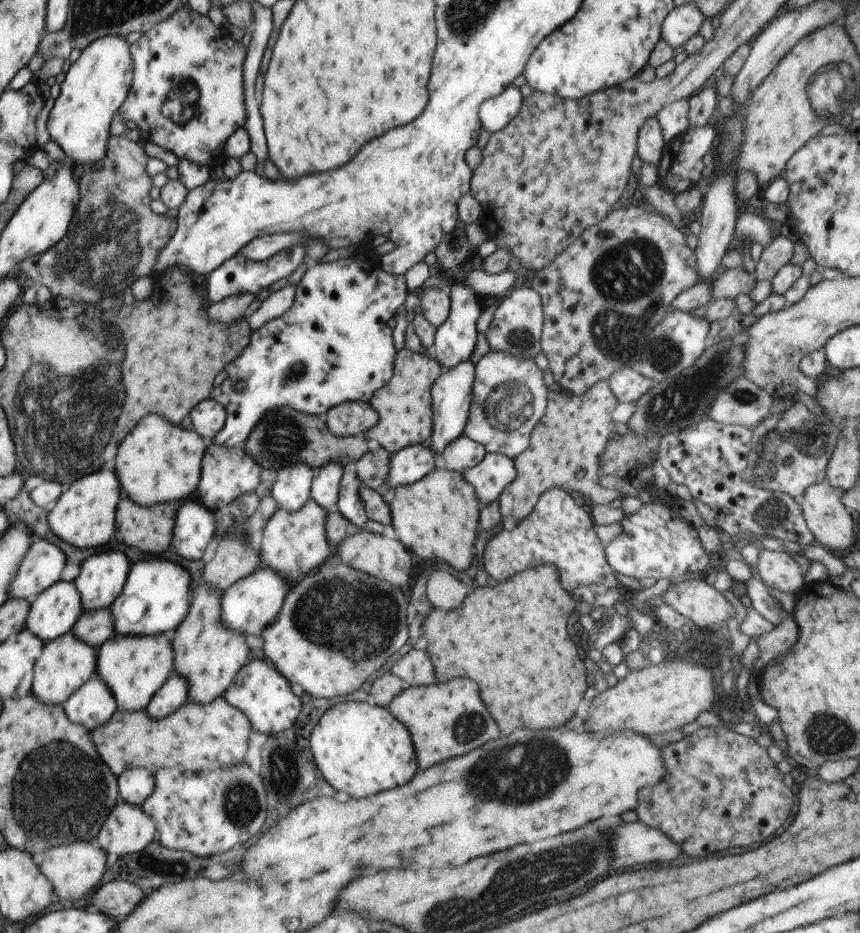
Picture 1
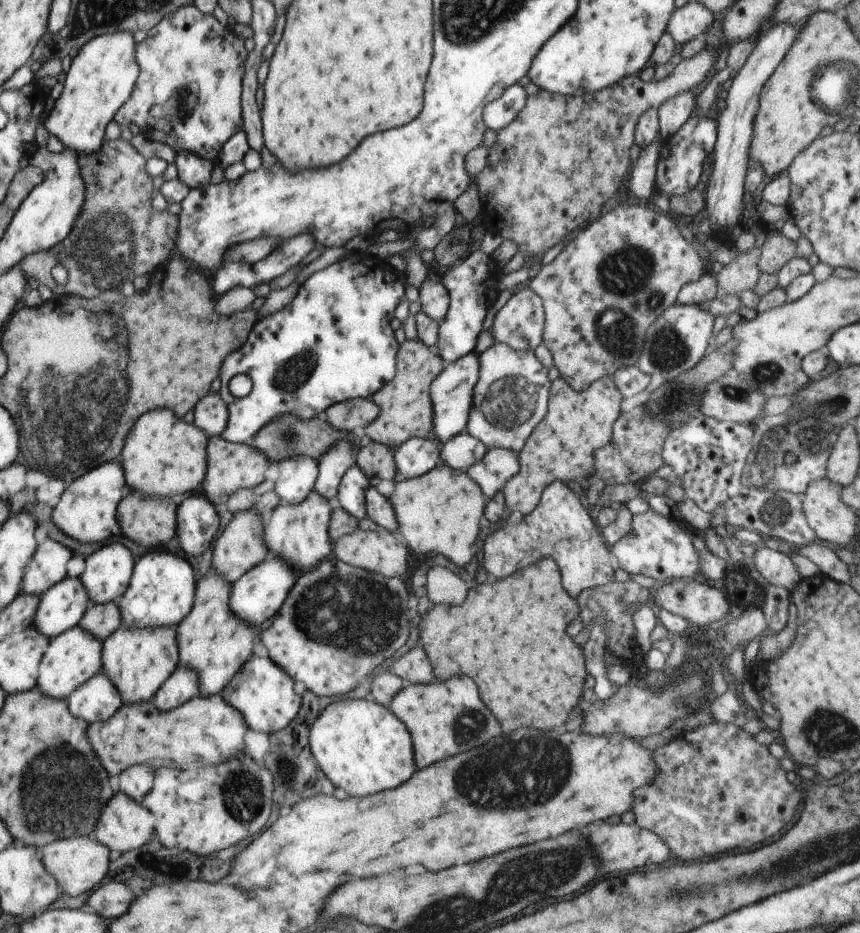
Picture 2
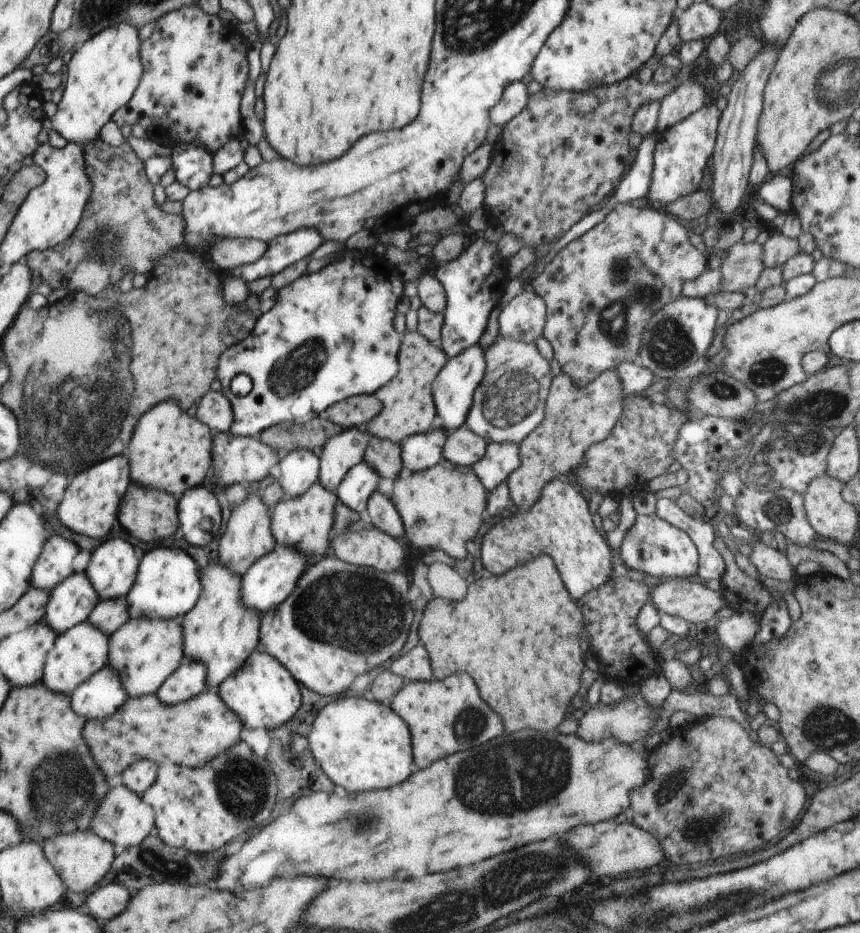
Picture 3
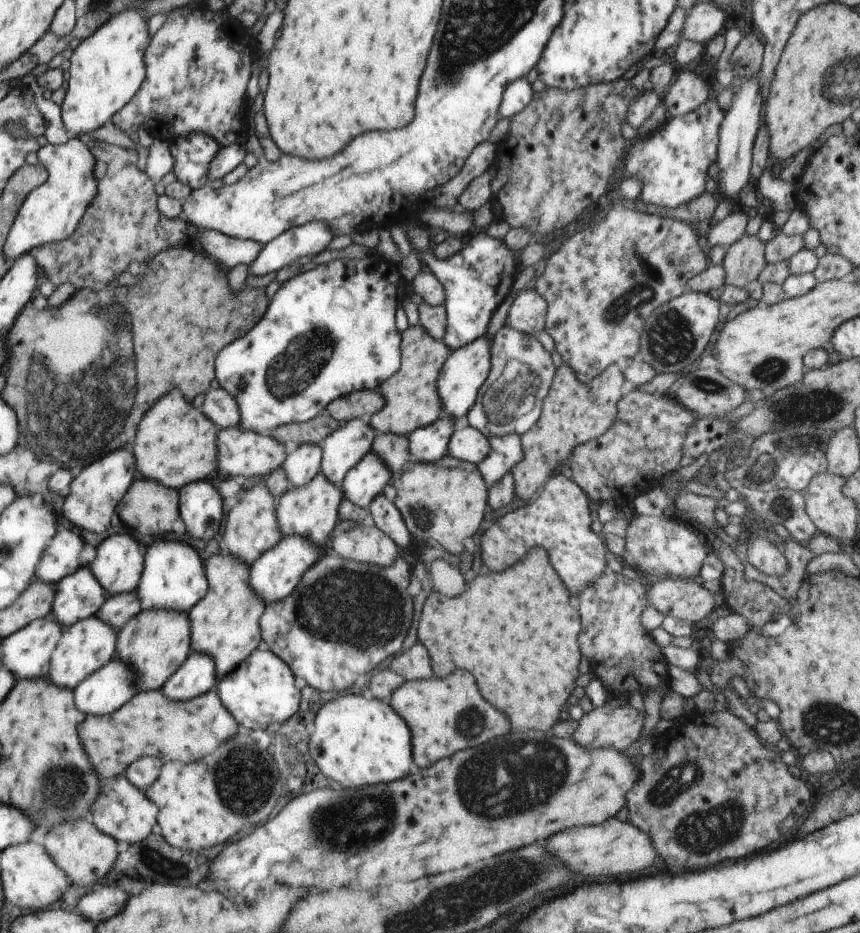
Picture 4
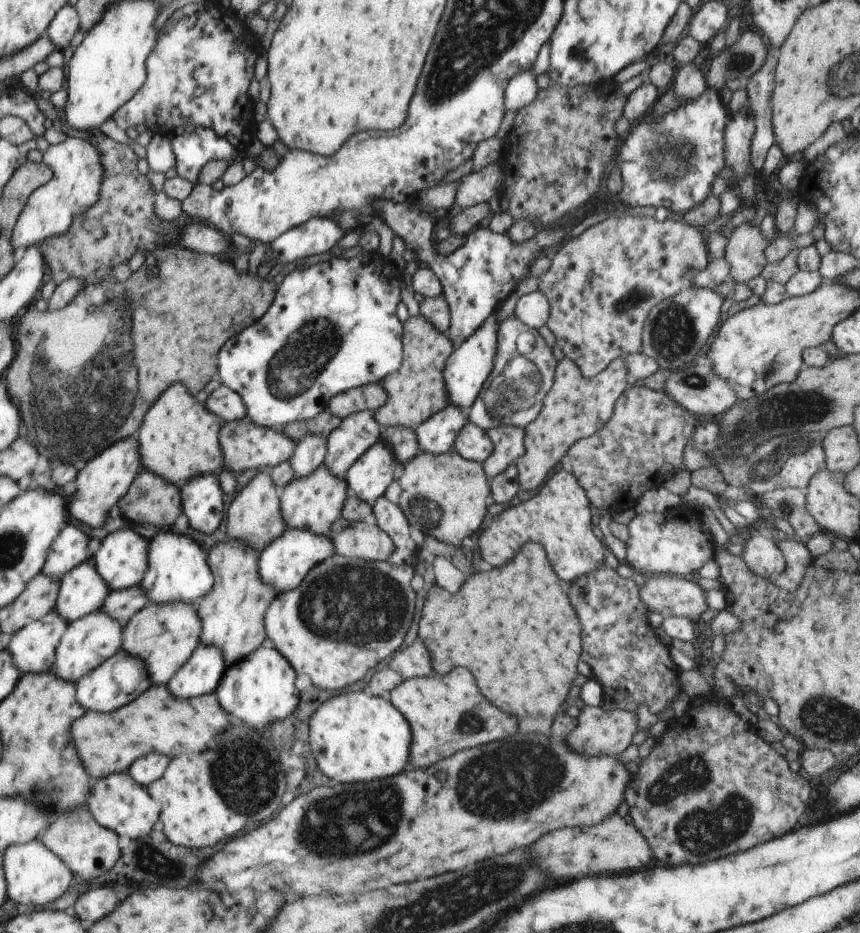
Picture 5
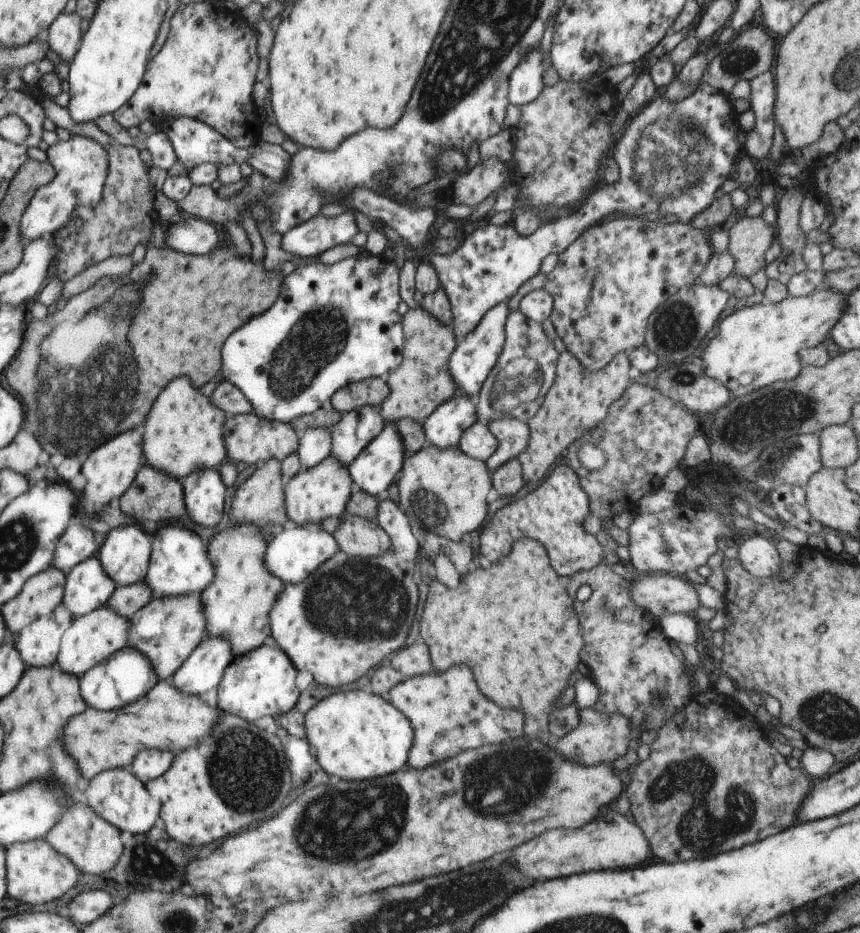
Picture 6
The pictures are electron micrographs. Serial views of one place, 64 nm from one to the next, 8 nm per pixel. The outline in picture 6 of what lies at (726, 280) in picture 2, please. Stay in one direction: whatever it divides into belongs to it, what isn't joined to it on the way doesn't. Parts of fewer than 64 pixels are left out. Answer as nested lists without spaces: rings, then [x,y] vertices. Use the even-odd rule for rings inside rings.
[[[761,215],[745,216],[736,222],[726,225],[729,231],[727,251],[735,260],[734,273],[750,277],[765,268],[765,254],[776,240],[776,228],[768,225]]]

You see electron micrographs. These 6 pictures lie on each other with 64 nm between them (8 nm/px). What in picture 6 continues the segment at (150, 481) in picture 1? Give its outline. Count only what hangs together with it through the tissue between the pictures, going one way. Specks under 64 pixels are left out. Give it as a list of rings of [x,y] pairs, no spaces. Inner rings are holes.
[[[180,376],[176,384],[168,384],[168,392],[156,400],[156,408],[152,408],[146,428],[142,426],[147,464],[177,479],[203,468],[216,469],[226,460],[222,434],[224,418],[224,411],[211,401],[211,397],[194,388],[190,378]]]

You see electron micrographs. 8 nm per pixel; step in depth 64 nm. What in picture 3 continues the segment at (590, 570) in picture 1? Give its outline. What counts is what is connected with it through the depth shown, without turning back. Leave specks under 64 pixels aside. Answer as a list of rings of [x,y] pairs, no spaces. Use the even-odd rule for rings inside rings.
[[[556,477],[544,485],[539,499],[528,509],[522,511],[517,517],[513,511],[510,516],[505,516],[501,522],[492,526],[482,538],[482,562],[484,568],[490,570],[492,574],[504,574],[506,570],[524,564],[530,558],[536,558],[540,554],[548,554],[554,558],[554,564],[562,576],[564,586],[568,588],[572,598],[583,598],[592,589],[604,584],[610,578],[615,561],[615,553],[609,547],[603,532],[598,532],[594,527],[594,520],[588,509],[586,498],[576,488],[571,481]]]

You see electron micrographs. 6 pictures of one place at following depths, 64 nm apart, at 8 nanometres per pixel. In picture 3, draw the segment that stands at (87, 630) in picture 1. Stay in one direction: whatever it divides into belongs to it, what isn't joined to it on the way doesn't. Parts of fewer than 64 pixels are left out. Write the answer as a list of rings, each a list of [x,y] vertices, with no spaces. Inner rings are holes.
[[[124,595],[115,599],[100,600],[98,606],[91,612],[86,621],[111,635],[118,631],[130,619],[130,616],[131,609],[127,595]]]

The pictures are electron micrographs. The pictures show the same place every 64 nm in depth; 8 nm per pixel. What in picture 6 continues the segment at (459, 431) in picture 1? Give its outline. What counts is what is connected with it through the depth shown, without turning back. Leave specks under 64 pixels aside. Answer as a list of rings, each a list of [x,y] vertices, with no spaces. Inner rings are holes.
[[[507,303],[497,304],[483,316],[478,326],[462,342],[457,343],[449,360],[449,371],[457,384],[458,392],[478,398],[484,381],[496,366],[502,352],[505,343],[505,326],[510,312]]]

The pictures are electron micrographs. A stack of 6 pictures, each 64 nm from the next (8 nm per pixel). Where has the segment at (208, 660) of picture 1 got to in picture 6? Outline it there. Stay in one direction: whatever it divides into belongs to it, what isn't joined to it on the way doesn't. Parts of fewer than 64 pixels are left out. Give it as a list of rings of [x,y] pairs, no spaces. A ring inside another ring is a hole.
[[[246,523],[228,525],[210,542],[215,580],[201,592],[200,598],[206,606],[208,636],[226,637],[233,648],[233,656],[262,647],[262,642],[271,634],[269,614],[285,584],[266,568],[264,557],[268,542],[264,531]]]

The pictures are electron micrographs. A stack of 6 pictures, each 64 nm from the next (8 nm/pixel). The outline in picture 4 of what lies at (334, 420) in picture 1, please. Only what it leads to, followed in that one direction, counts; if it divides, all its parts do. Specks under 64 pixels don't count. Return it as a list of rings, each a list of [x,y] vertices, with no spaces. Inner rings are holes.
[[[379,389],[351,392],[345,397],[335,398],[326,408],[326,412],[338,422],[359,419],[368,420],[385,405],[385,398]]]

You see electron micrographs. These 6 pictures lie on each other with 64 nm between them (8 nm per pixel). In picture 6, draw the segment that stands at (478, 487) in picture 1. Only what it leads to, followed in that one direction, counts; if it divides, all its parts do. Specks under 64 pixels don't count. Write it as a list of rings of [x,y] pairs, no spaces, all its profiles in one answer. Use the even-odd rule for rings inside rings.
[[[512,417],[493,420],[488,425],[490,432],[499,440],[496,452],[485,462],[492,473],[525,451],[530,429],[526,421]]]

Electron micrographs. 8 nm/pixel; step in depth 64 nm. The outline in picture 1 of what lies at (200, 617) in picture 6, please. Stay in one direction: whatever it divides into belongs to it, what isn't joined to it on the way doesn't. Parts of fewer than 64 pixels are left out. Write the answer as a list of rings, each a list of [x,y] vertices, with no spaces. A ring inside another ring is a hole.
[[[170,634],[121,635],[108,639],[100,648],[97,675],[112,691],[121,711],[144,708],[175,670],[174,643]]]

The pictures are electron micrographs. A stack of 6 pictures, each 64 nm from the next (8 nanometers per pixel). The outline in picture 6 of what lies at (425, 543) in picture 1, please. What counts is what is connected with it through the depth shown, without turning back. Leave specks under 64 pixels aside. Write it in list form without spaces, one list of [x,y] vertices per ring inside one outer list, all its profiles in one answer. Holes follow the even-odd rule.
[[[426,444],[422,450],[403,460],[399,488],[399,507],[416,522],[440,536],[460,541],[466,532],[476,530],[484,522],[488,494],[492,490],[491,473],[484,461],[468,456],[458,445],[440,448]]]

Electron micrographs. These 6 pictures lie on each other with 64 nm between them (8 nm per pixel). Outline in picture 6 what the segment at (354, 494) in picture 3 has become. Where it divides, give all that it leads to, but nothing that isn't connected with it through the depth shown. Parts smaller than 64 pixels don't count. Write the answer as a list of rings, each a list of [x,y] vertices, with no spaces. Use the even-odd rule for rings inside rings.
[[[386,422],[382,432],[358,454],[352,464],[349,464],[354,488],[360,488],[380,501],[388,499],[388,488],[395,482],[394,478],[400,472],[403,460],[406,458],[404,446],[404,441],[396,424]]]

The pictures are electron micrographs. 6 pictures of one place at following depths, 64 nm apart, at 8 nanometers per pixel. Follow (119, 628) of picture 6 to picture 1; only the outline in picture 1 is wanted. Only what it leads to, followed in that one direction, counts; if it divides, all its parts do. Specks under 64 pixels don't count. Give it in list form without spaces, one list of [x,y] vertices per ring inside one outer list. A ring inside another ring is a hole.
[[[68,631],[66,635],[48,641],[43,648],[43,654],[35,663],[32,695],[49,705],[63,705],[75,690],[97,673],[98,657],[94,647]]]

